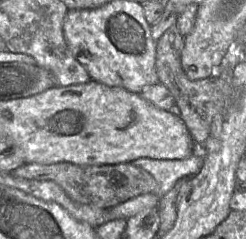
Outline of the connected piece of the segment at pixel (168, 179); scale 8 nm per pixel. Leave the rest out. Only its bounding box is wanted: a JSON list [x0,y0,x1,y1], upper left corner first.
[131,149,203,198]

